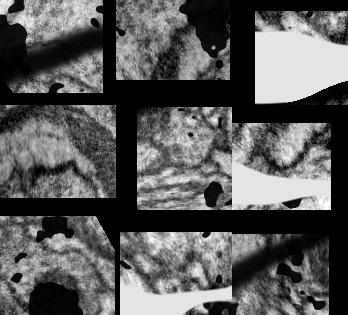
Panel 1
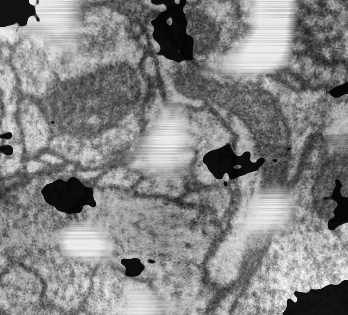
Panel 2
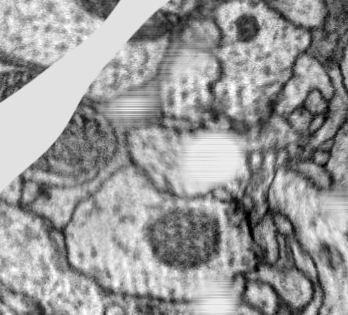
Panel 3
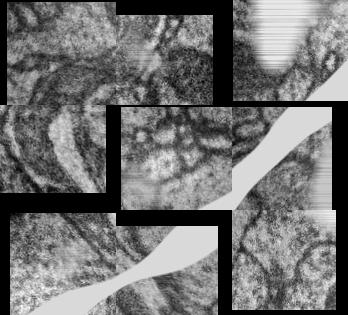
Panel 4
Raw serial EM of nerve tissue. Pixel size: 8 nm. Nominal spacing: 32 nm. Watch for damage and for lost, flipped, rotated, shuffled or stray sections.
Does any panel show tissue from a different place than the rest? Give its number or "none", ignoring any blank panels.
3

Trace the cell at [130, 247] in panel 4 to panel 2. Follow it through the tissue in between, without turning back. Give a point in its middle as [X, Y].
[217, 199]

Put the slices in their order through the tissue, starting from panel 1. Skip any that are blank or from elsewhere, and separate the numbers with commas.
1, 2, 4

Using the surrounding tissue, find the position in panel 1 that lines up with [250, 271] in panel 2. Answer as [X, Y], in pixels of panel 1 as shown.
[158, 74]

